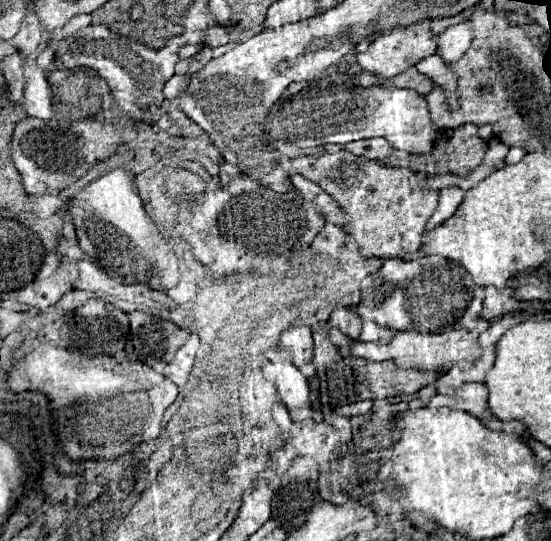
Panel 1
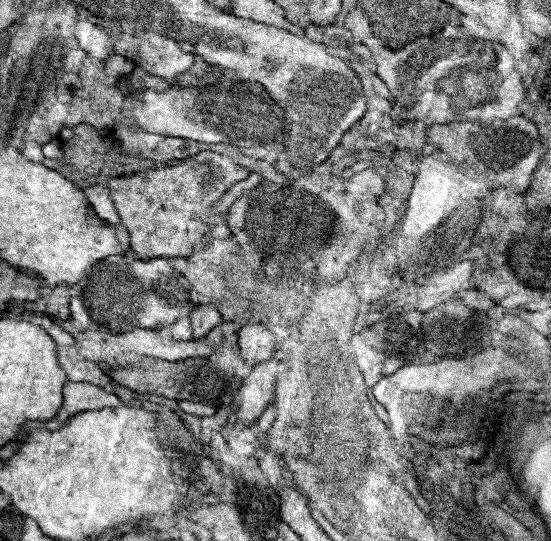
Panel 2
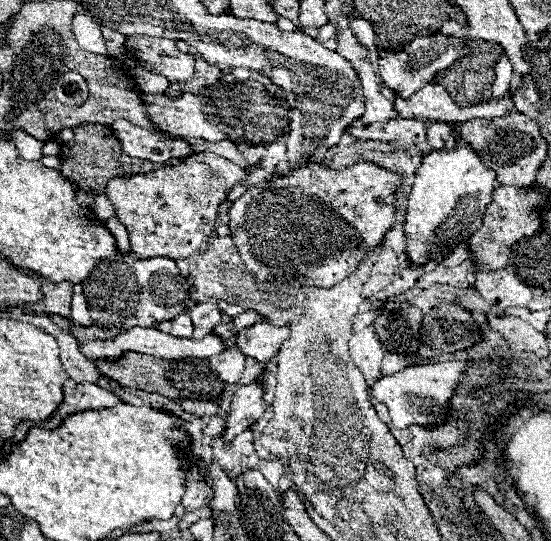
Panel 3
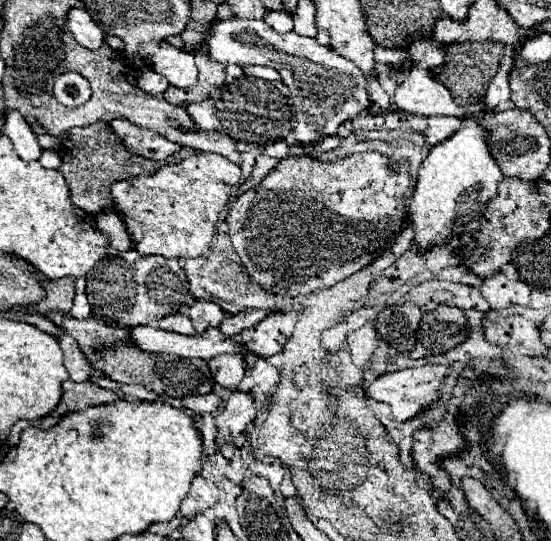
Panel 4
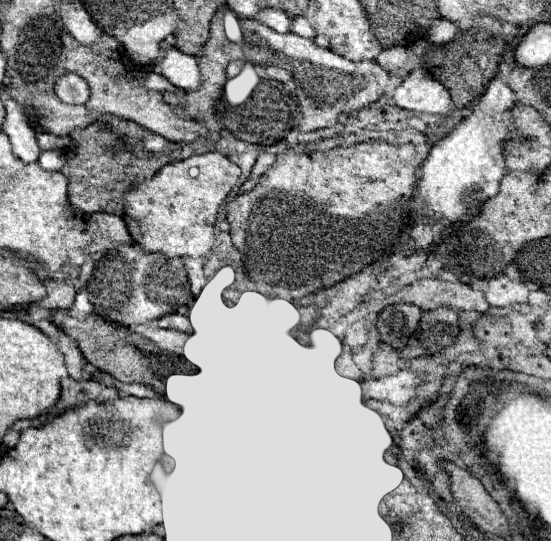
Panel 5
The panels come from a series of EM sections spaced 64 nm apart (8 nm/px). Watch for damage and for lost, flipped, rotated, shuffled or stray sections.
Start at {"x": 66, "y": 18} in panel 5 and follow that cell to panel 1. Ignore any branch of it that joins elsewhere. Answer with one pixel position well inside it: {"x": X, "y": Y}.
{"x": 451, "y": 44}

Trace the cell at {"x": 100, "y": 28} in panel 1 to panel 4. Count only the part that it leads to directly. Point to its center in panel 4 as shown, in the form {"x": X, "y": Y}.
{"x": 425, "y": 53}

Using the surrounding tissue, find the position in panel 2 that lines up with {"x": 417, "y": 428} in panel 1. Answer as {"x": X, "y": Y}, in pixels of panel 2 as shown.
{"x": 133, "y": 428}

